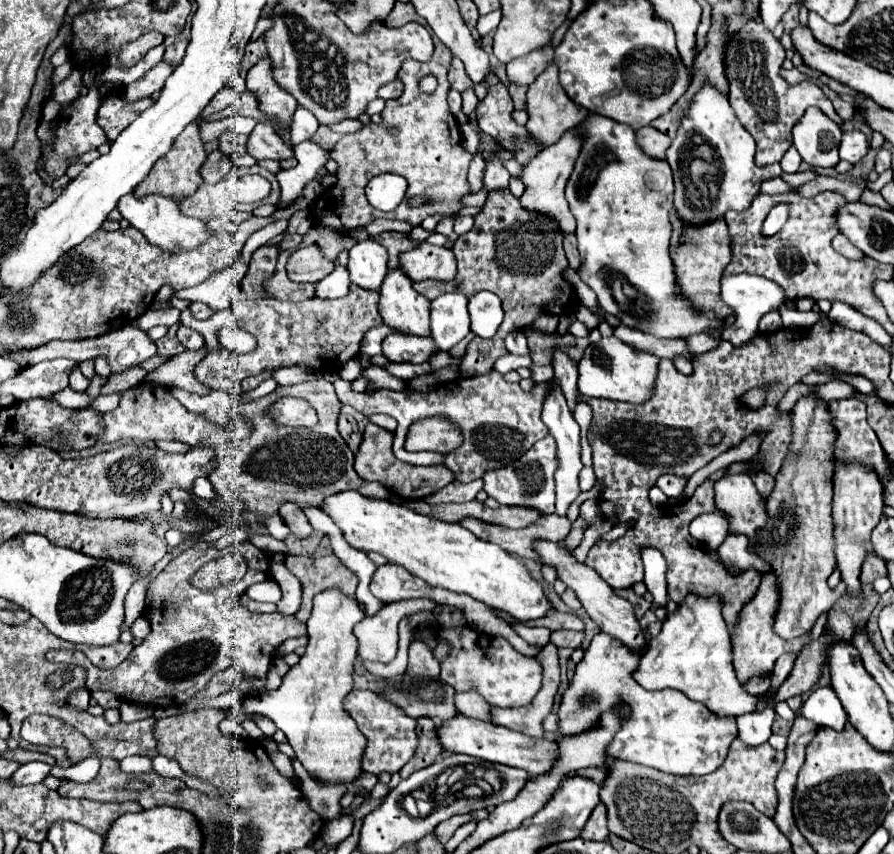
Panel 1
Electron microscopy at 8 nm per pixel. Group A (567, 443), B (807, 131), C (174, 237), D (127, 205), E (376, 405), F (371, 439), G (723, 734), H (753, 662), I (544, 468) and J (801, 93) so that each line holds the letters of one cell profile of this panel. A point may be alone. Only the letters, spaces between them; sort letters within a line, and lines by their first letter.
A
B
C D
E
F
G
H
I
J

